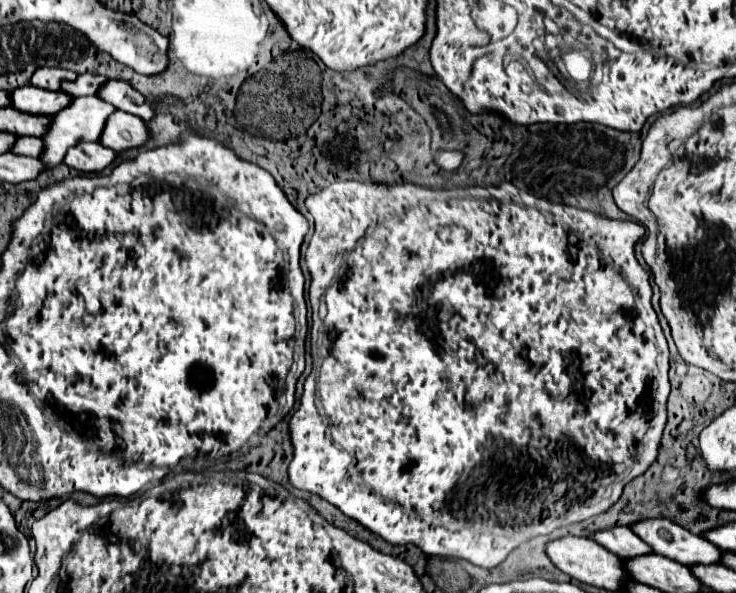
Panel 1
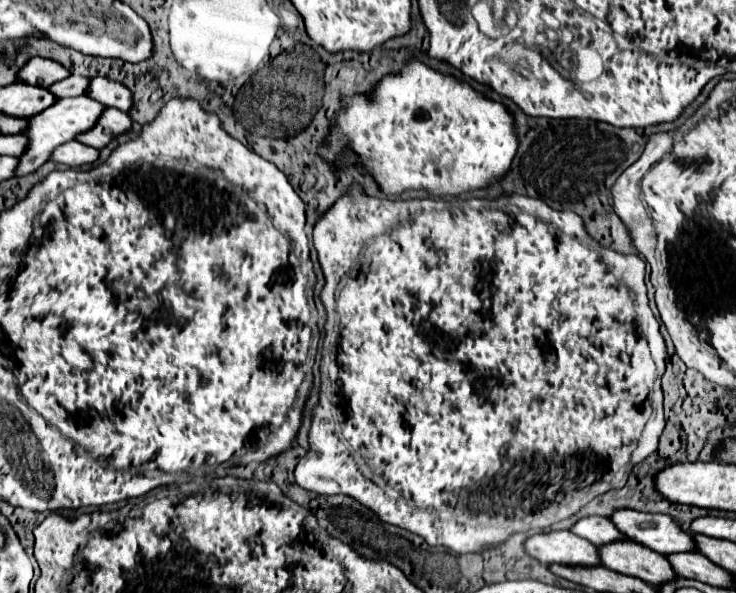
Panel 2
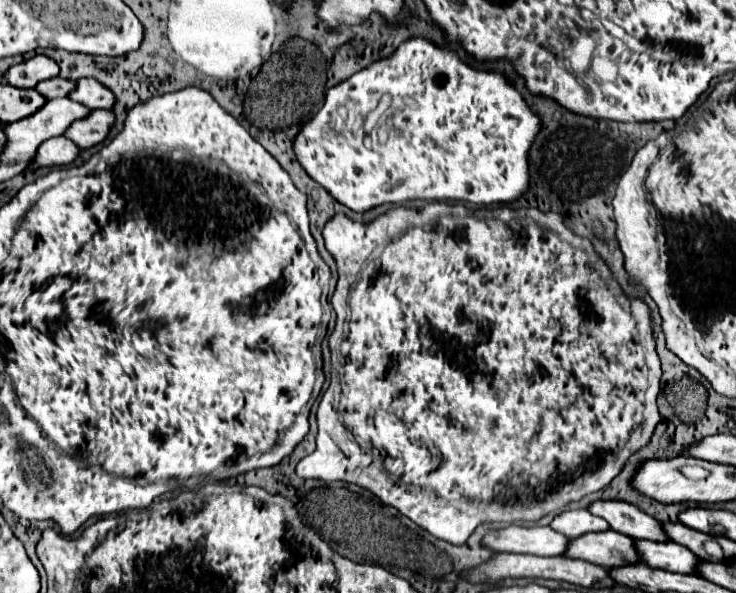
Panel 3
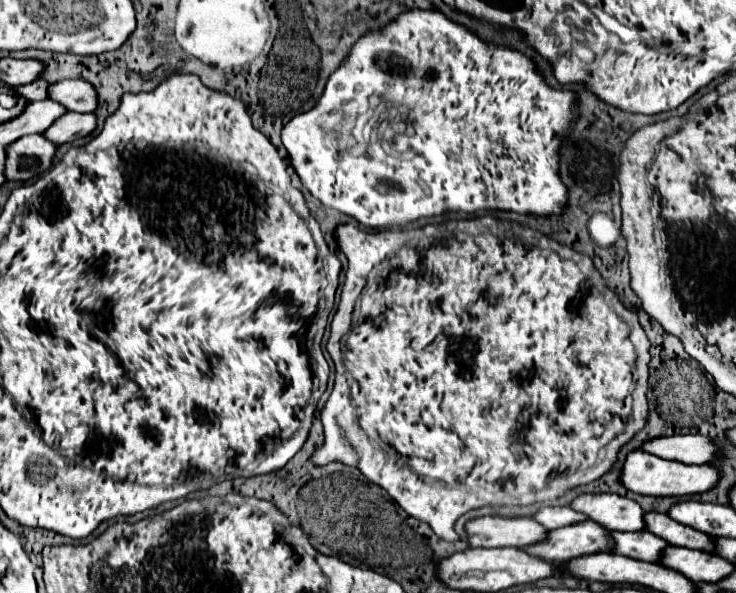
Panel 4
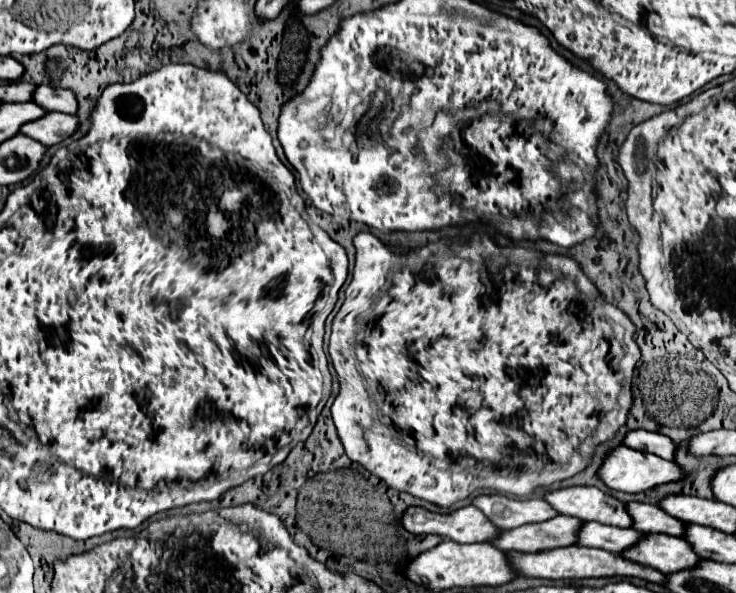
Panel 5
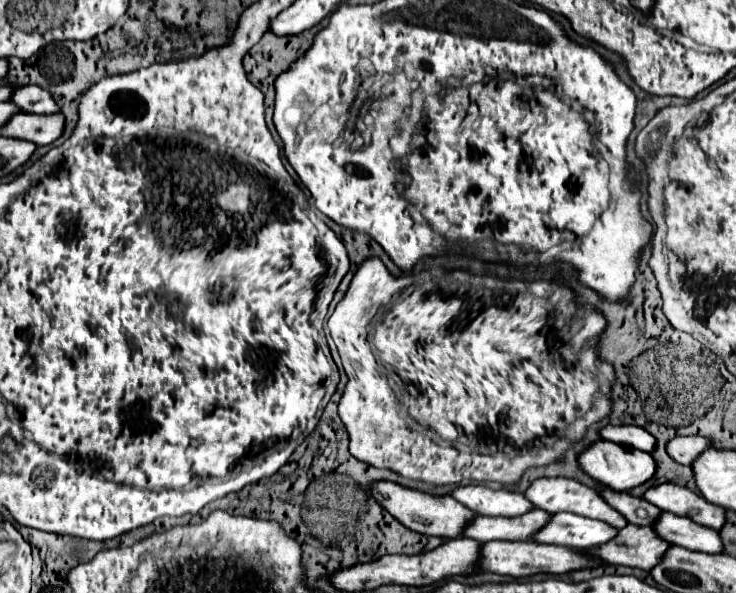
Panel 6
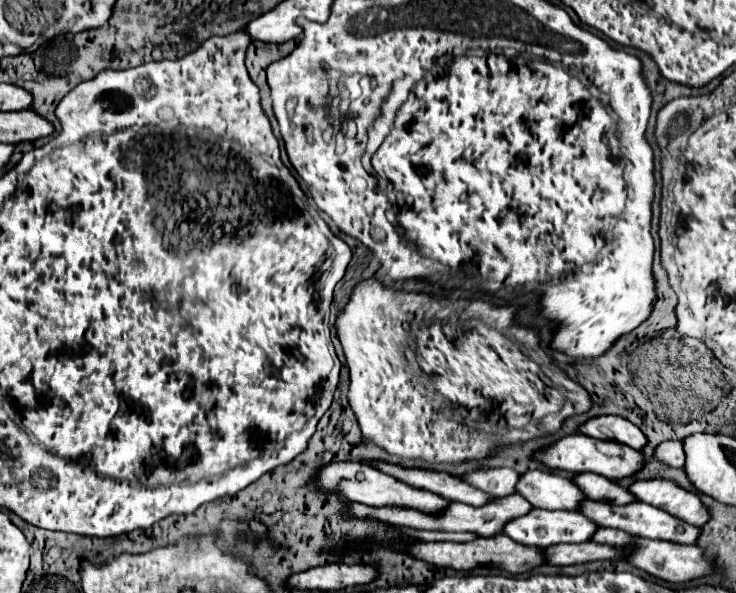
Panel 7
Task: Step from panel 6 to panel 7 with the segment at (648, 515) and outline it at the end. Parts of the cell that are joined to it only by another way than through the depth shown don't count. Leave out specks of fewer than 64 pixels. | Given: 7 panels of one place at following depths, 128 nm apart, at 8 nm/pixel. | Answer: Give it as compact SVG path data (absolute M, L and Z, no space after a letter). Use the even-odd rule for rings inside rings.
M578 474L574 478L574 482L580 490L584 490L584 494L590 500L600 500L600 502L608 502L608 504L636 502L636 498L632 498L632 494L628 490L624 490L622 486L618 486L612 480L606 480L600 474Z

